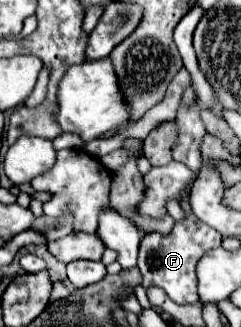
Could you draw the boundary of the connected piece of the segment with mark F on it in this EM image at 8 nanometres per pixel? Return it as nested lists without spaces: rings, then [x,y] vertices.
[[[193,181],[185,187],[185,193],[179,199],[181,209],[185,211],[185,219],[177,221],[175,227],[173,227],[173,231],[169,235],[159,235],[159,233],[147,233],[147,235],[143,235],[141,245],[139,245],[139,271],[143,275],[143,287],[147,289],[151,285],[157,285],[157,287],[165,289],[167,295],[175,303],[195,303],[195,301],[199,301],[195,267],[197,267],[201,255],[205,255],[207,251],[219,247],[221,239],[223,239],[221,233],[213,231],[213,227],[201,223],[191,213],[191,205],[189,205],[191,185],[193,185]]]

